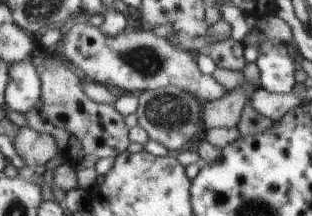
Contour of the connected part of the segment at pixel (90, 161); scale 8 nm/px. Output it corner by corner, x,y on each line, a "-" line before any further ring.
53,51
48,54
43,54
46,60
43,66
39,69
40,79
42,82
40,102
24,113
27,119
27,124
30,129
43,134
50,134
55,137
60,154
64,157
65,161
75,169
82,169
87,167
95,167
95,163
99,159
106,157
117,158
121,153
124,153
129,147
130,143
130,128
125,123
125,116
123,116
113,105
97,104
92,101
84,91
85,77
77,73
77,67
73,67
71,63
65,65
61,59
57,57
47,56
52,55

